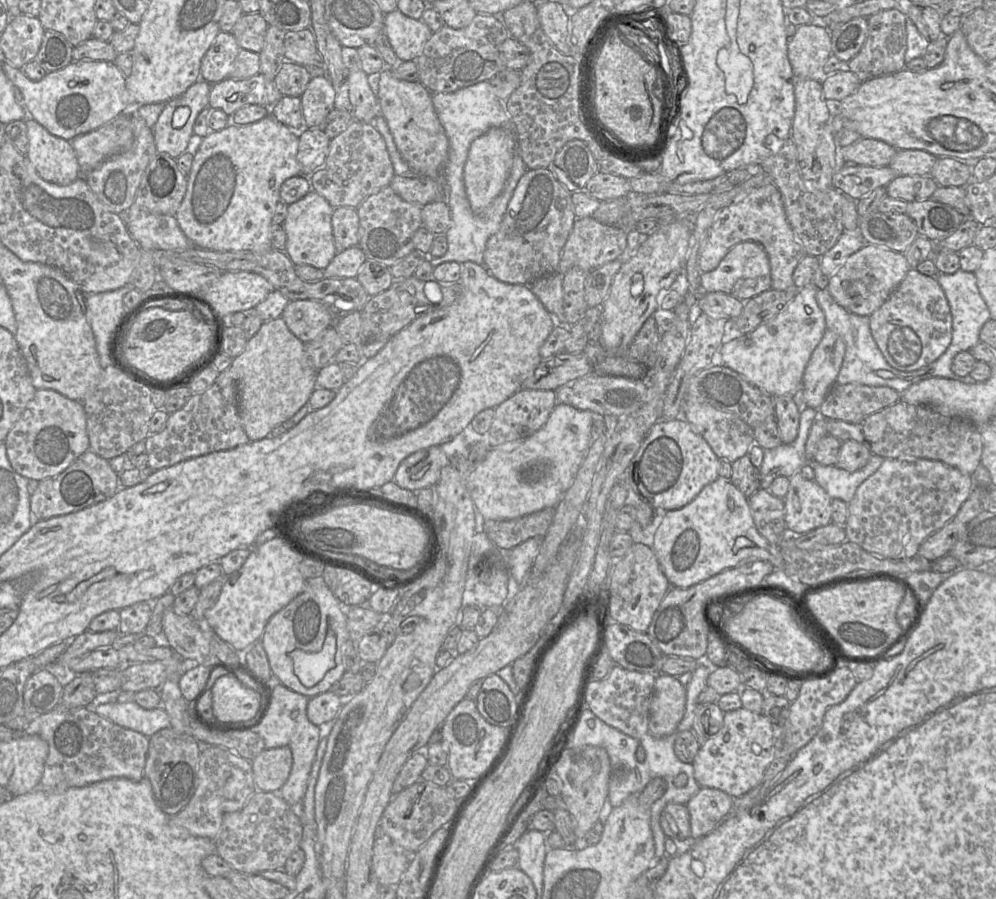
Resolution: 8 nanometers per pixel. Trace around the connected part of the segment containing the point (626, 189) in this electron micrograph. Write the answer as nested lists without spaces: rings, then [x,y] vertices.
[[[599,171],[587,183],[584,191],[599,201],[609,201],[630,193],[630,179]]]

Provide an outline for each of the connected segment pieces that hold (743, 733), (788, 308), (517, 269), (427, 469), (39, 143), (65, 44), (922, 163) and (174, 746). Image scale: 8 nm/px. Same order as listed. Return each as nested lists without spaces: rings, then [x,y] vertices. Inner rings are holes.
[[[743,707],[724,712],[720,730],[702,739],[700,748],[691,763],[694,777],[701,787],[716,788],[732,798],[739,798],[762,780],[774,756],[776,726],[762,713],[754,713]]]
[[[814,285],[798,289],[793,299],[772,319],[750,333],[744,335],[731,334],[720,347],[718,360],[714,364],[723,364],[734,370],[772,398],[787,395],[799,399],[806,365],[827,330],[824,312],[816,299],[817,291],[818,289]]]
[[[538,168],[538,169],[528,169],[525,174],[520,178],[513,196],[508,204],[507,210],[503,216],[499,230],[490,238],[486,243],[486,248],[484,252],[484,266],[499,281],[509,283],[509,284],[521,284],[530,285],[533,281],[538,278],[553,274],[558,272],[558,265],[561,258],[562,250],[565,243],[569,237],[569,234],[573,228],[573,225],[577,217],[574,213],[574,207],[572,203],[572,193],[569,192],[562,183],[560,183],[555,177],[554,173],[549,168]]]
[[[440,446],[419,450],[405,458],[397,468],[393,481],[401,488],[417,492],[434,487],[443,467],[450,459]]]
[[[26,116],[27,157],[38,175],[47,182],[69,185],[81,177],[80,166],[71,142],[49,133],[42,125]]]
[[[45,30],[35,60],[47,73],[61,70],[73,62],[73,46],[59,32]]]
[[[898,150],[888,166],[900,176],[928,176],[938,158],[924,150]]]
[[[168,727],[149,738],[144,777],[152,785],[155,801],[169,816],[179,813],[191,800],[198,785],[198,762],[202,746],[189,734],[180,734]]]

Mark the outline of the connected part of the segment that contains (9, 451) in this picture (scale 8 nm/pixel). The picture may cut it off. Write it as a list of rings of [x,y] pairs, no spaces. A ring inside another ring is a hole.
[[[36,389],[4,444],[8,460],[18,474],[33,482],[58,475],[89,449],[82,402],[68,399],[52,389]]]

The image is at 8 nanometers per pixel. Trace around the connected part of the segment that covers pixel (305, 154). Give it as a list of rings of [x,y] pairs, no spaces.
[[[305,128],[299,132],[297,161],[302,175],[309,177],[325,163],[330,142],[323,128]]]

